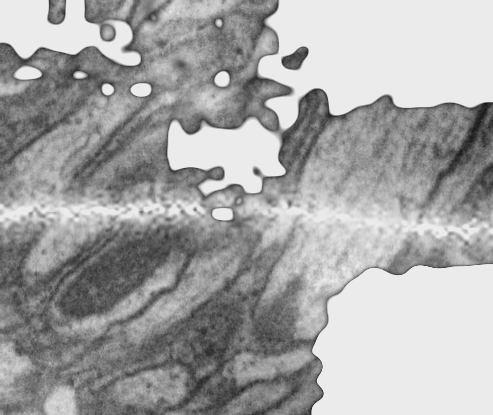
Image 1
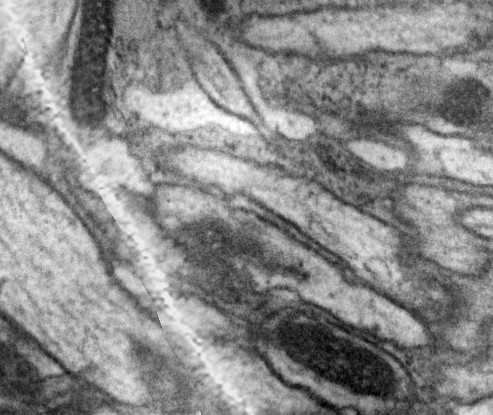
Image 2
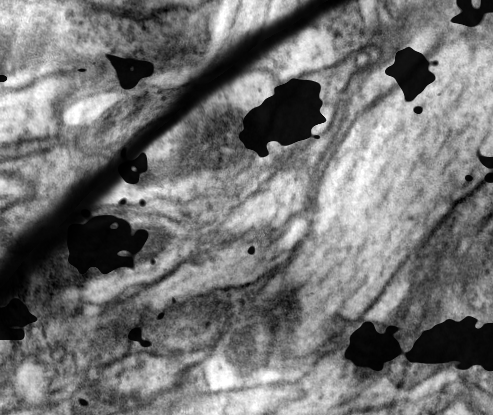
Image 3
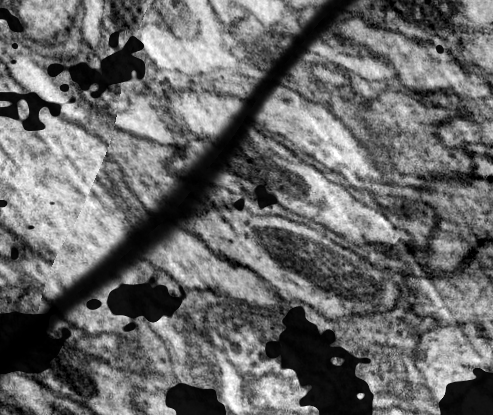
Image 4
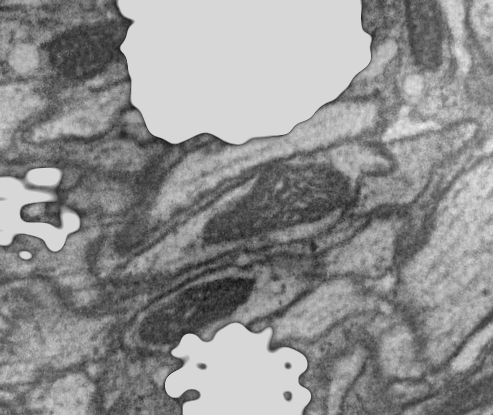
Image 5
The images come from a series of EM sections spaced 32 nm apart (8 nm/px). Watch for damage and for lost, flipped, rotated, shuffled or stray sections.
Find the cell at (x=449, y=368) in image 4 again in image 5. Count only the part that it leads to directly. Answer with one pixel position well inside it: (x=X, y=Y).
(x=66, y=410)

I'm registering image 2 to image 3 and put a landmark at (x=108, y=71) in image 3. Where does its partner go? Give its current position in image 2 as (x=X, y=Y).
(x=355, y=118)

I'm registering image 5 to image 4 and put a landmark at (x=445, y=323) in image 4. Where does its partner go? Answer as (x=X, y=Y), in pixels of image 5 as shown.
(x=71, y=367)

